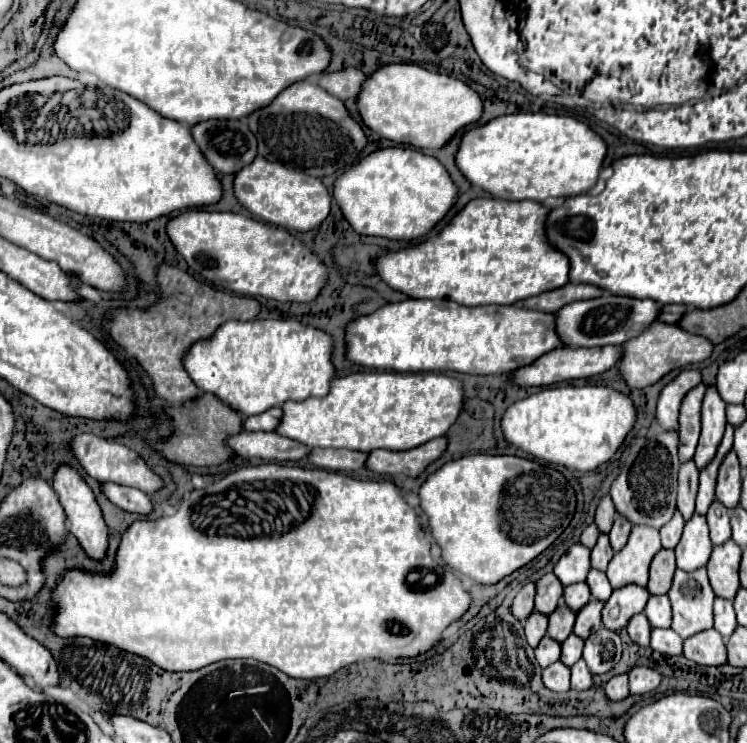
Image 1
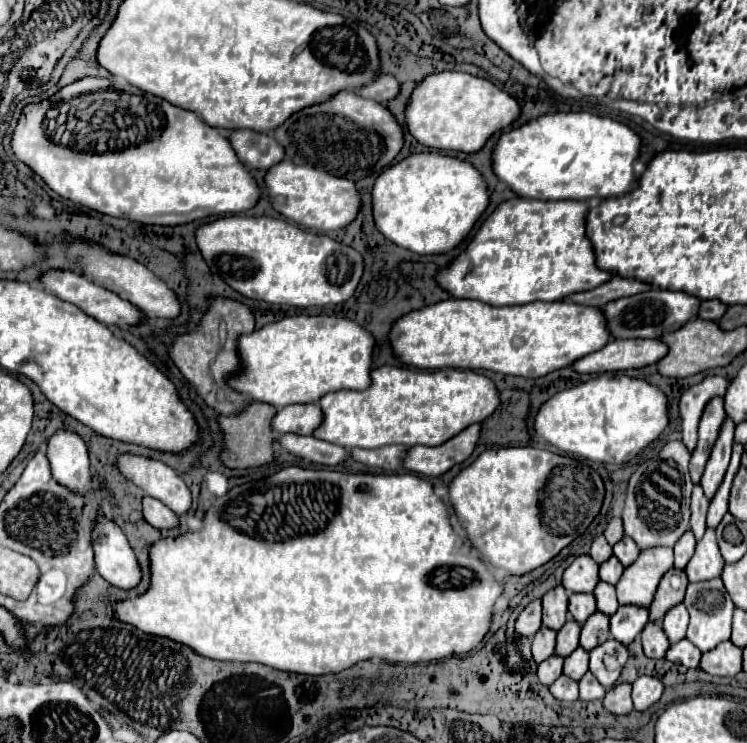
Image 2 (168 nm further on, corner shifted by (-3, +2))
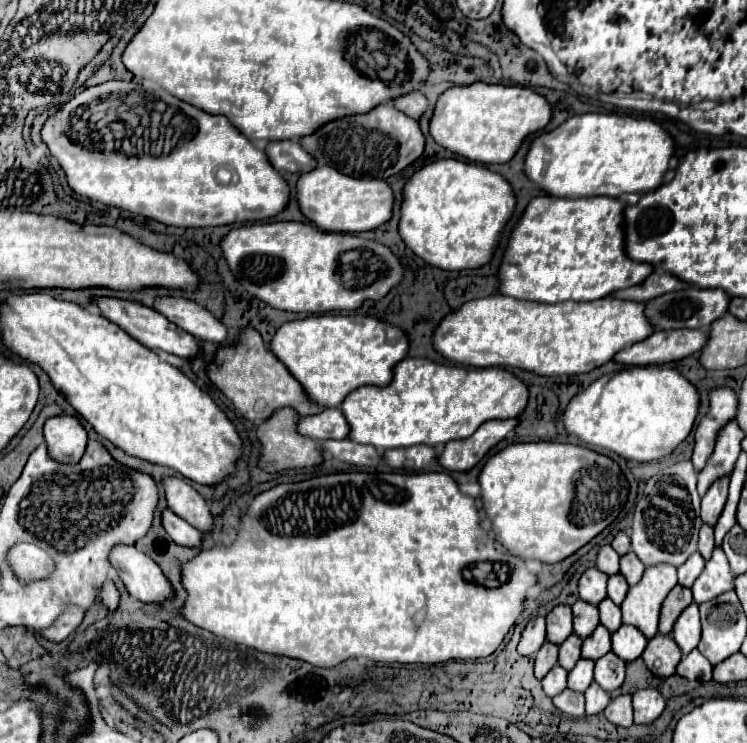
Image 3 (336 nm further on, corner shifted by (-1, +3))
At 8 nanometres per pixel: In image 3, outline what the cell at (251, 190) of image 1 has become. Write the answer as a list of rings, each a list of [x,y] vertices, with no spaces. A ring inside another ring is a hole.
[[[318,166],[310,172],[300,174],[296,180],[296,198],[300,212],[318,228],[332,232],[366,232],[374,230],[392,214],[392,190],[382,180],[360,180],[352,176],[344,176],[334,168]]]

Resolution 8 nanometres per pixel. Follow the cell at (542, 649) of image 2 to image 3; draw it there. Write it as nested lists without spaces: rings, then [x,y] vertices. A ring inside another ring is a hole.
[[[546,640],[546,644],[542,644],[542,648],[534,654],[536,678],[538,678],[538,680],[540,680],[540,678],[544,678],[544,676],[546,676],[546,672],[556,664],[556,660],[558,660],[558,646]]]

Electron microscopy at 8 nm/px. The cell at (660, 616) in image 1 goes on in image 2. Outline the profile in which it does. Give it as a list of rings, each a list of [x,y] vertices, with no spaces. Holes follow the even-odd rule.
[[[682,603],[672,607],[670,613],[666,613],[666,617],[662,619],[662,629],[666,631],[672,645],[686,637],[688,621],[690,621],[690,615],[688,615],[688,611],[686,611],[686,607]]]

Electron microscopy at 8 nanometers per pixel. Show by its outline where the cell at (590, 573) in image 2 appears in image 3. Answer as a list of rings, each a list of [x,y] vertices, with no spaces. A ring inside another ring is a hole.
[[[588,568],[578,580],[580,598],[590,604],[598,604],[600,600],[604,600],[606,598],[606,580],[608,580],[608,576],[604,576],[604,572],[600,572],[598,568]]]

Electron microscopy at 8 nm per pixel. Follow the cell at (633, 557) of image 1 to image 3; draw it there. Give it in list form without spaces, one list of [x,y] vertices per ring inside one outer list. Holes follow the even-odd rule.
[[[672,564],[648,566],[640,582],[628,588],[628,594],[620,606],[624,624],[634,624],[646,638],[652,638],[658,632],[660,604],[676,584],[678,578]]]

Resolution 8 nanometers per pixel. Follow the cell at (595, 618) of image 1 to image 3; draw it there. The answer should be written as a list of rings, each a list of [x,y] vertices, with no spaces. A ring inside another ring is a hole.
[[[600,624],[588,638],[582,642],[582,656],[590,660],[598,660],[610,650],[610,632]]]

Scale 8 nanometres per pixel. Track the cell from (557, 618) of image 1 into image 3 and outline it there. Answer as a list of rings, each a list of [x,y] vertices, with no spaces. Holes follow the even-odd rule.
[[[574,632],[568,636],[568,640],[564,640],[564,644],[560,644],[560,652],[558,652],[558,664],[566,670],[572,670],[574,664],[580,658],[580,646],[582,646],[582,638],[576,636]]]

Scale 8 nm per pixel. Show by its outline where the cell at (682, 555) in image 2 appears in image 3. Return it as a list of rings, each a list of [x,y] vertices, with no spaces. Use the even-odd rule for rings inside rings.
[[[694,552],[680,568],[678,568],[678,582],[682,586],[692,586],[692,580],[696,580],[696,576],[702,572],[704,568],[704,558],[700,556],[700,552]]]

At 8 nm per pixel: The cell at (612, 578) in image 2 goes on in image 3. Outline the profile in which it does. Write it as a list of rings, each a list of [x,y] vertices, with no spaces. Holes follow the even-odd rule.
[[[614,574],[608,578],[608,598],[610,600],[620,604],[626,596],[626,590],[628,590],[628,582],[624,580],[622,574]]]

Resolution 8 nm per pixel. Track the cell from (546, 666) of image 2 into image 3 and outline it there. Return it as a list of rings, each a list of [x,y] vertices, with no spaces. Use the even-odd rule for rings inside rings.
[[[554,666],[544,678],[542,678],[542,688],[548,696],[556,696],[560,694],[560,690],[566,688],[566,670],[560,666]]]

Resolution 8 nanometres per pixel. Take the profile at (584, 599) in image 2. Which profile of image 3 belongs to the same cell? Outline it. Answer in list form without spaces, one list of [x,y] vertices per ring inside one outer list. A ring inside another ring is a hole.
[[[576,600],[572,604],[572,612],[574,612],[574,632],[580,638],[592,634],[592,630],[598,626],[598,608],[584,600]]]

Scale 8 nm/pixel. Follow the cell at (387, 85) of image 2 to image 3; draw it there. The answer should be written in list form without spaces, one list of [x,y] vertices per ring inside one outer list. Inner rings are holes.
[[[408,92],[408,94],[396,96],[396,98],[390,100],[390,104],[392,104],[396,110],[400,110],[400,112],[404,112],[406,116],[412,116],[412,118],[416,118],[416,120],[422,116],[422,112],[424,112],[426,106],[428,106],[426,98],[424,98],[420,92]]]

